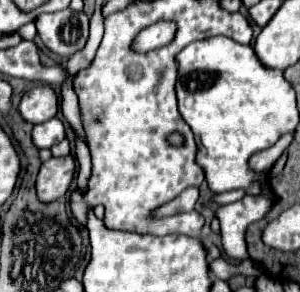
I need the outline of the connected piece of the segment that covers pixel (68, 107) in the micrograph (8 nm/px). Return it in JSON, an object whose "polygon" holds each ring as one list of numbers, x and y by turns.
{"polygon":[[67,76,65,82,59,86,59,98,61,98,61,112,63,112,65,120,69,122,69,126,73,126,85,138,83,128,79,124,79,104,77,104,77,96,71,86,71,76]]}

